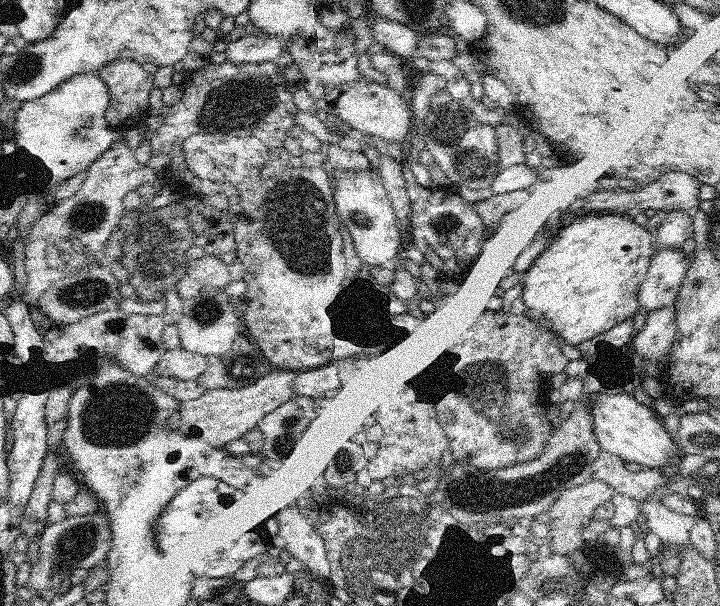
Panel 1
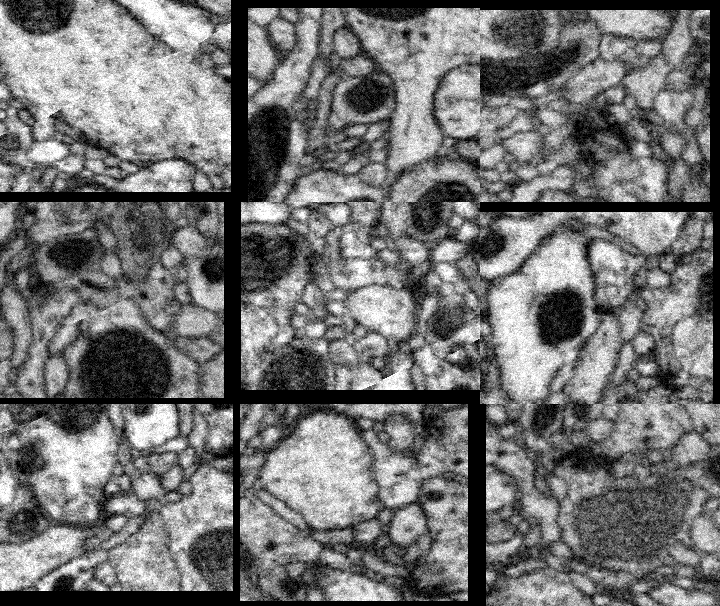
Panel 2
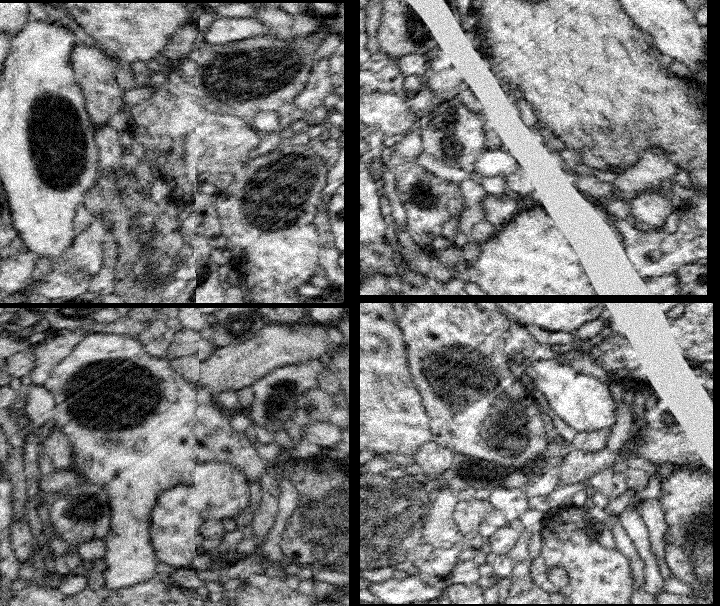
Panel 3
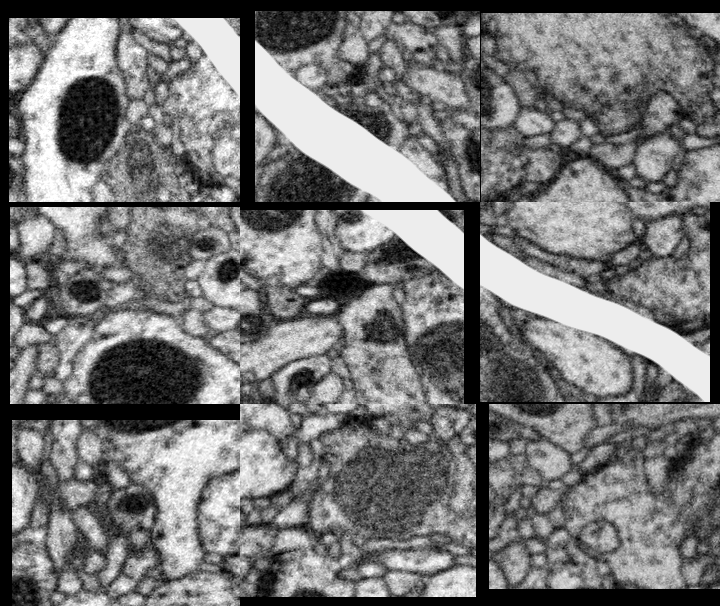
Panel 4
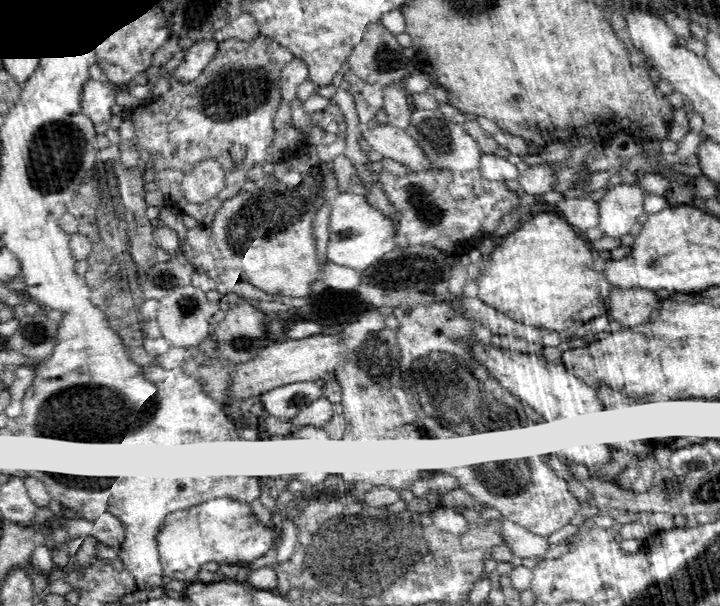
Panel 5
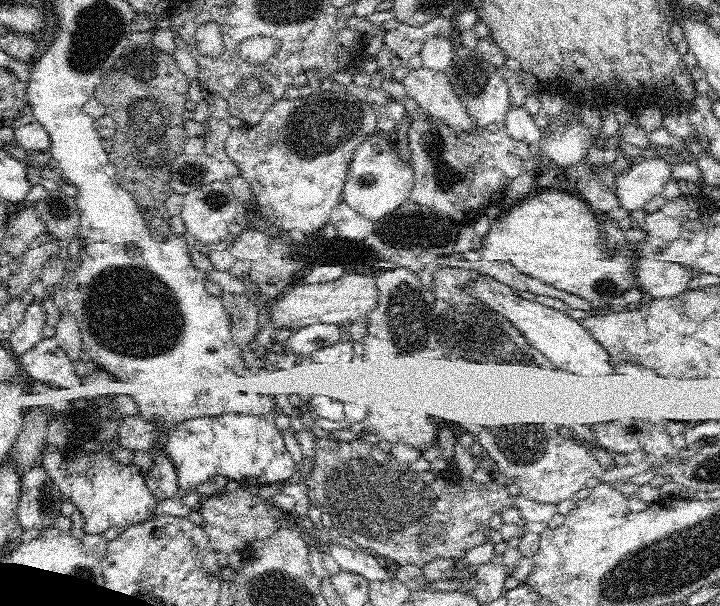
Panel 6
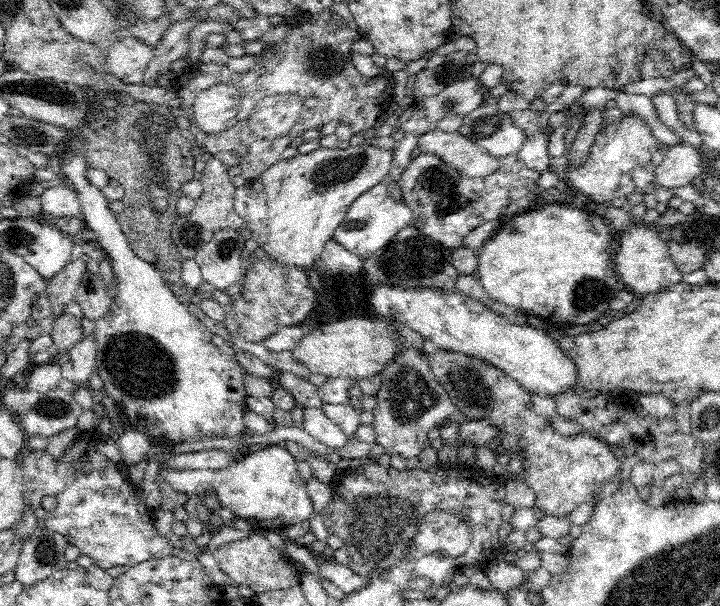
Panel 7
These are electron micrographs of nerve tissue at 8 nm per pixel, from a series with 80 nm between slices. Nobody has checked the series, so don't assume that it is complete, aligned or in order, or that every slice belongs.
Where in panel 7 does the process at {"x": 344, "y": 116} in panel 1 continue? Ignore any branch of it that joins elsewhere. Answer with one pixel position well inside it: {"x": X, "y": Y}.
{"x": 455, "y": 149}

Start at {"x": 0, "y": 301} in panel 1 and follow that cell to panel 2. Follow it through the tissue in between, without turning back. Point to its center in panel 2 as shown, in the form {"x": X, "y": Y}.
{"x": 0, "y": 219}

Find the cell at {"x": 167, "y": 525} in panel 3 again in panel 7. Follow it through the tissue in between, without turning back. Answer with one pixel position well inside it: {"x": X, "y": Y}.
{"x": 265, "y": 489}

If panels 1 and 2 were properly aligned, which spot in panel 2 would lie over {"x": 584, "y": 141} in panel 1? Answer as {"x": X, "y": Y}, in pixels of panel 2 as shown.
{"x": 105, "y": 130}

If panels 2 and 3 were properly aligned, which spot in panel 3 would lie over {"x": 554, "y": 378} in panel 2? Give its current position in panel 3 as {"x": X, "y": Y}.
{"x": 70, "y": 217}

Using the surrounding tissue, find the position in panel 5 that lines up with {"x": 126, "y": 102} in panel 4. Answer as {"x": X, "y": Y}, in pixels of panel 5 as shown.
{"x": 92, "y": 142}

